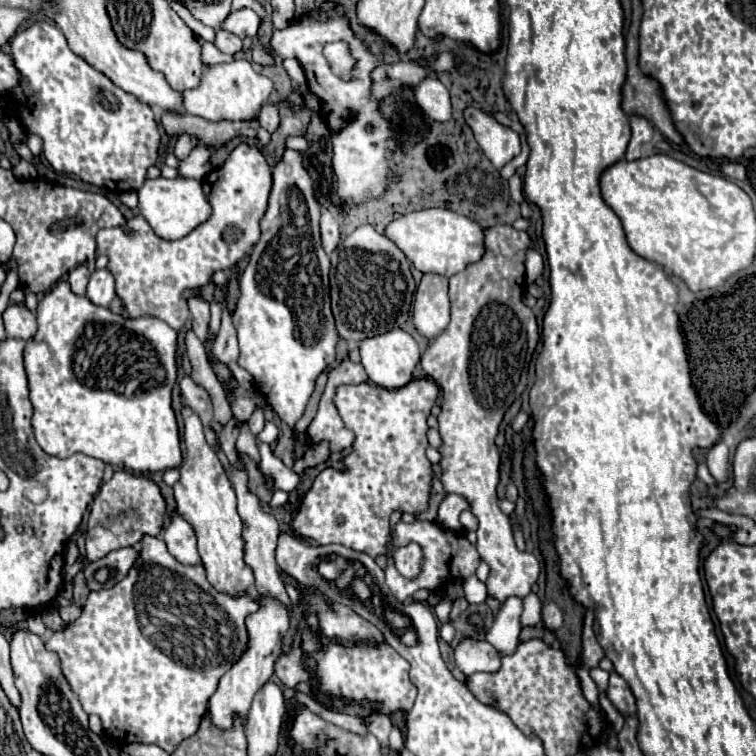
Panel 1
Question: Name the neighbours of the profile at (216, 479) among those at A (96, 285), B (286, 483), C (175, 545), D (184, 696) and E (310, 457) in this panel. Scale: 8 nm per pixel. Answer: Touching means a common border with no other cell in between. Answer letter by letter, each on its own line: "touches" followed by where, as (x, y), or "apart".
A: apart
B: apart
C: touches (194, 533)
D: touches (216, 588)
E: apart

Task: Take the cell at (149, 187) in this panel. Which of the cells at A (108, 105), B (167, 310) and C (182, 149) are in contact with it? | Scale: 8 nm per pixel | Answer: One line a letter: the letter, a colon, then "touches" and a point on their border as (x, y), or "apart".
A: touches (142, 184)
B: touches (189, 231)
C: apart

